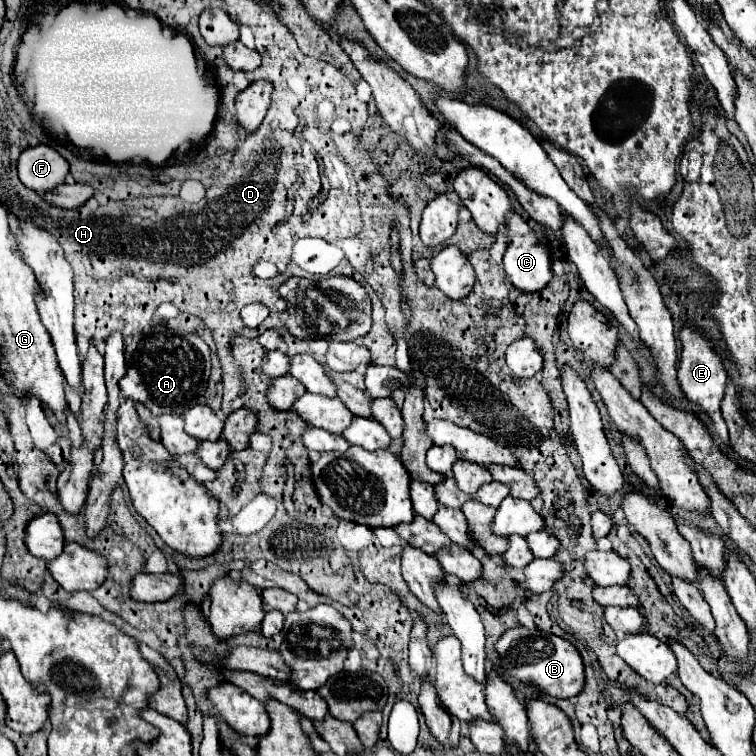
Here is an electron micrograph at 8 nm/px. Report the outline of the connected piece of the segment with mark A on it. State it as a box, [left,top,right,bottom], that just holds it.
[120,326,210,416]

